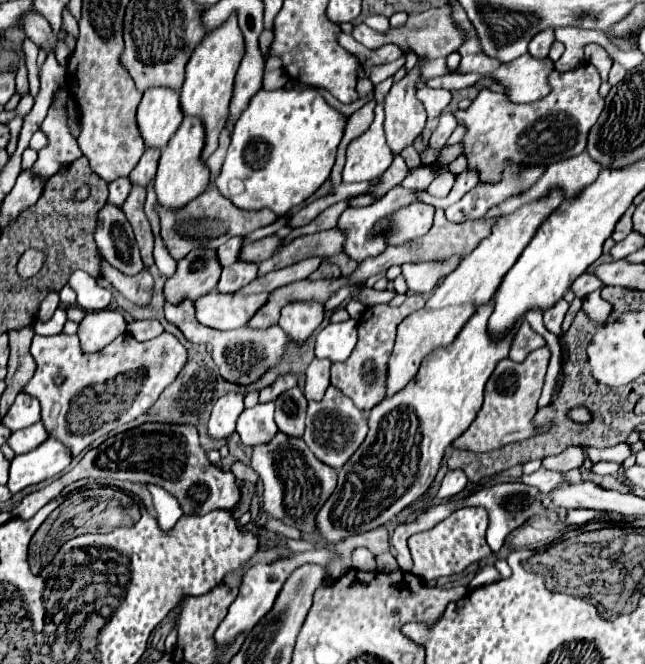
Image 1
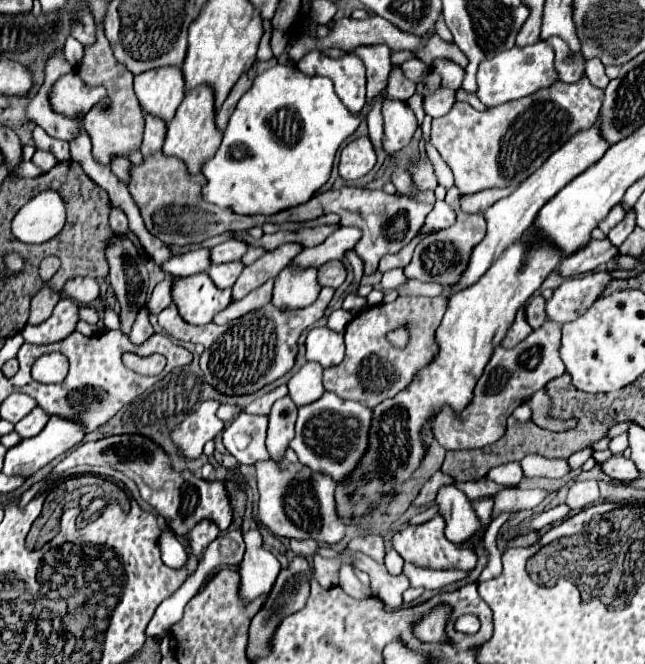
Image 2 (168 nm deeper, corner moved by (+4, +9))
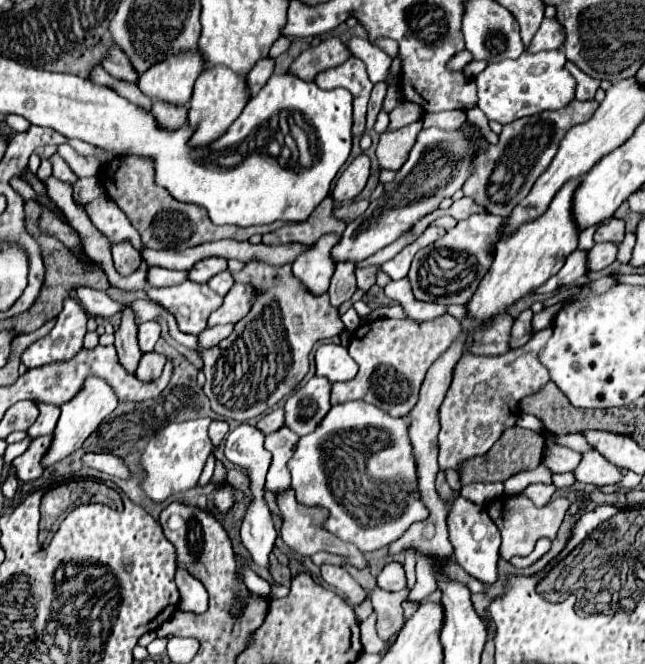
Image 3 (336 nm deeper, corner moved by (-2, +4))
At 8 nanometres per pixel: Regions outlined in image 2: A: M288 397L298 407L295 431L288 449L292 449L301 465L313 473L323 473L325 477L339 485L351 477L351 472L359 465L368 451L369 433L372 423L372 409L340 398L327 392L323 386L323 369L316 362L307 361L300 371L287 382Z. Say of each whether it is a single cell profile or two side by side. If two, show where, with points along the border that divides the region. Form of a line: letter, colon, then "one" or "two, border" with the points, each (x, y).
A: two, border (324, 390), (317, 399), (299, 408)

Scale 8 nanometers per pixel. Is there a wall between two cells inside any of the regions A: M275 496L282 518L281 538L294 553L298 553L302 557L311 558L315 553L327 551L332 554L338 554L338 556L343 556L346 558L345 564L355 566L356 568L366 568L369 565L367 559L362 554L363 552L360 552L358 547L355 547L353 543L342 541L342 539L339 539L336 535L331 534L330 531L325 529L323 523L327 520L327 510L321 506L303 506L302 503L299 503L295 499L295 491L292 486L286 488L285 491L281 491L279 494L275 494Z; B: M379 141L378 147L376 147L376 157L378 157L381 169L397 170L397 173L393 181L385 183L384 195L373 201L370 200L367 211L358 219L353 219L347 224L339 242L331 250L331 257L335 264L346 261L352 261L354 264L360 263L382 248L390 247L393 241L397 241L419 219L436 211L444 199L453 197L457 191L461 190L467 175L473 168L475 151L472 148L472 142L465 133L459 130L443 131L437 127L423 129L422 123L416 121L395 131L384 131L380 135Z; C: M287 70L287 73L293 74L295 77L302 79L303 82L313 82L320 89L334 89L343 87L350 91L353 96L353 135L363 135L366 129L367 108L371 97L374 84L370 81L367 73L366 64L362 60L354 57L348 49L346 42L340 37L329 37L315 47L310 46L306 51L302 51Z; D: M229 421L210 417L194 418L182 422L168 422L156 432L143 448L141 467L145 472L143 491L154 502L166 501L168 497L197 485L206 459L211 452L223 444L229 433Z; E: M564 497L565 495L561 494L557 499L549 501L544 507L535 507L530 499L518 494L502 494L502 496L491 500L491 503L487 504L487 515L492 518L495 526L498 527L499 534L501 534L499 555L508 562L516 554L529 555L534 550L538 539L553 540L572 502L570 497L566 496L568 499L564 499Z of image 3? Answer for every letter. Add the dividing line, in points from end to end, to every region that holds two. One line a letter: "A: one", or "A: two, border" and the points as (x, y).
A: one
B: two, border (422, 128), (417, 133), (407, 159), (397, 170)
C: two, border (352, 56), (340, 65), (322, 70), (313, 81)
D: two, border (213, 419), (207, 429), (207, 435), (213, 450)
E: one

